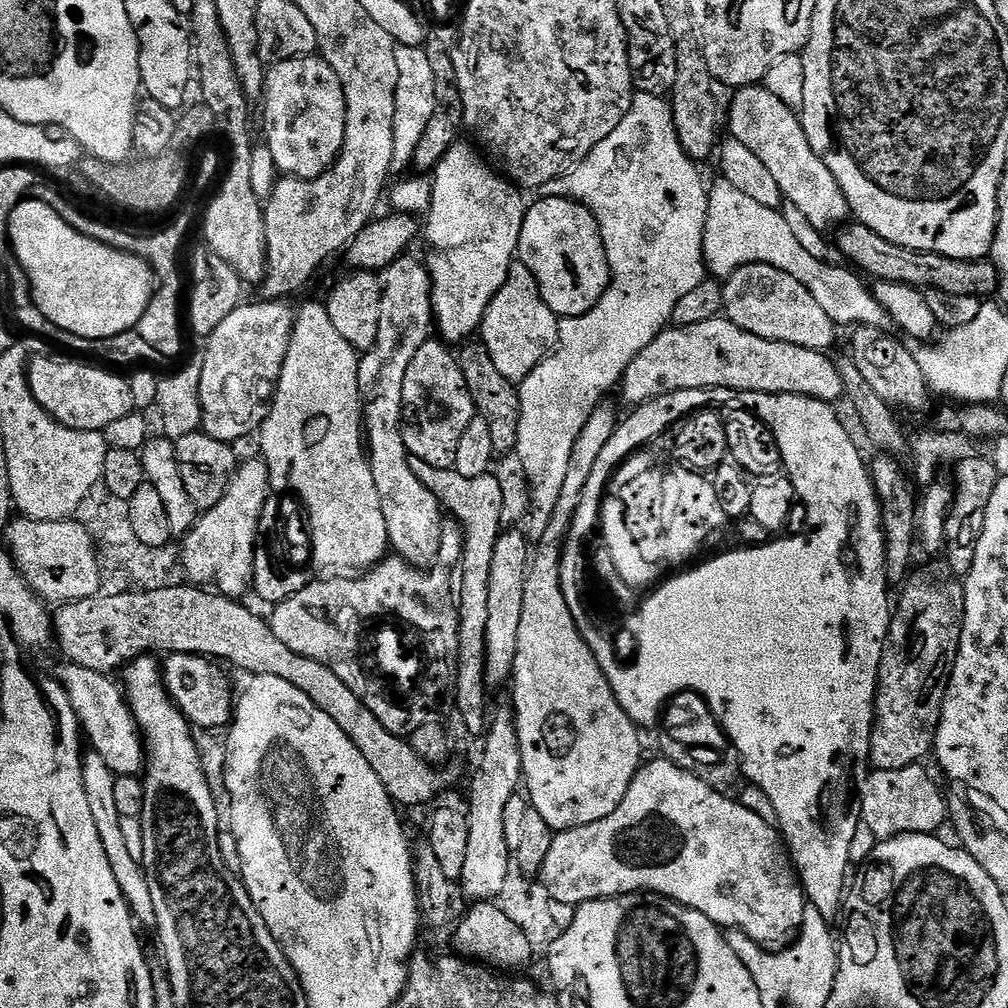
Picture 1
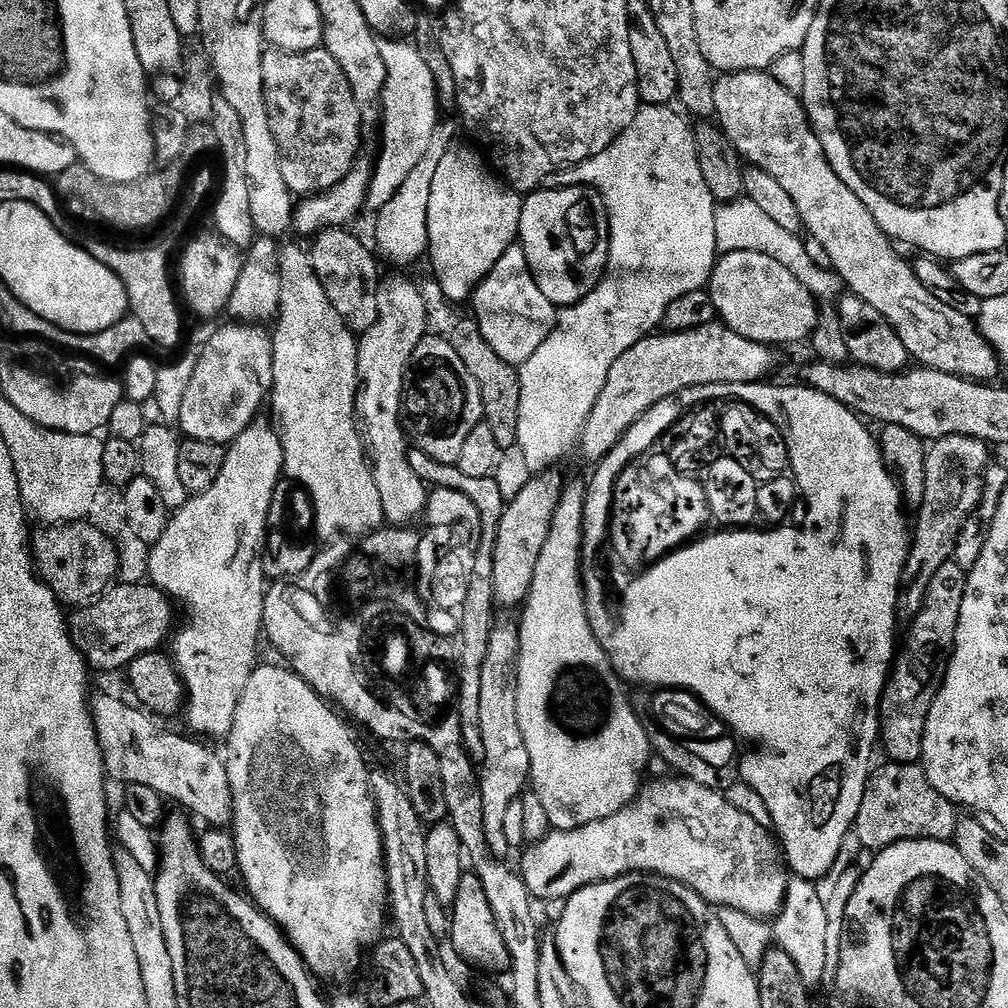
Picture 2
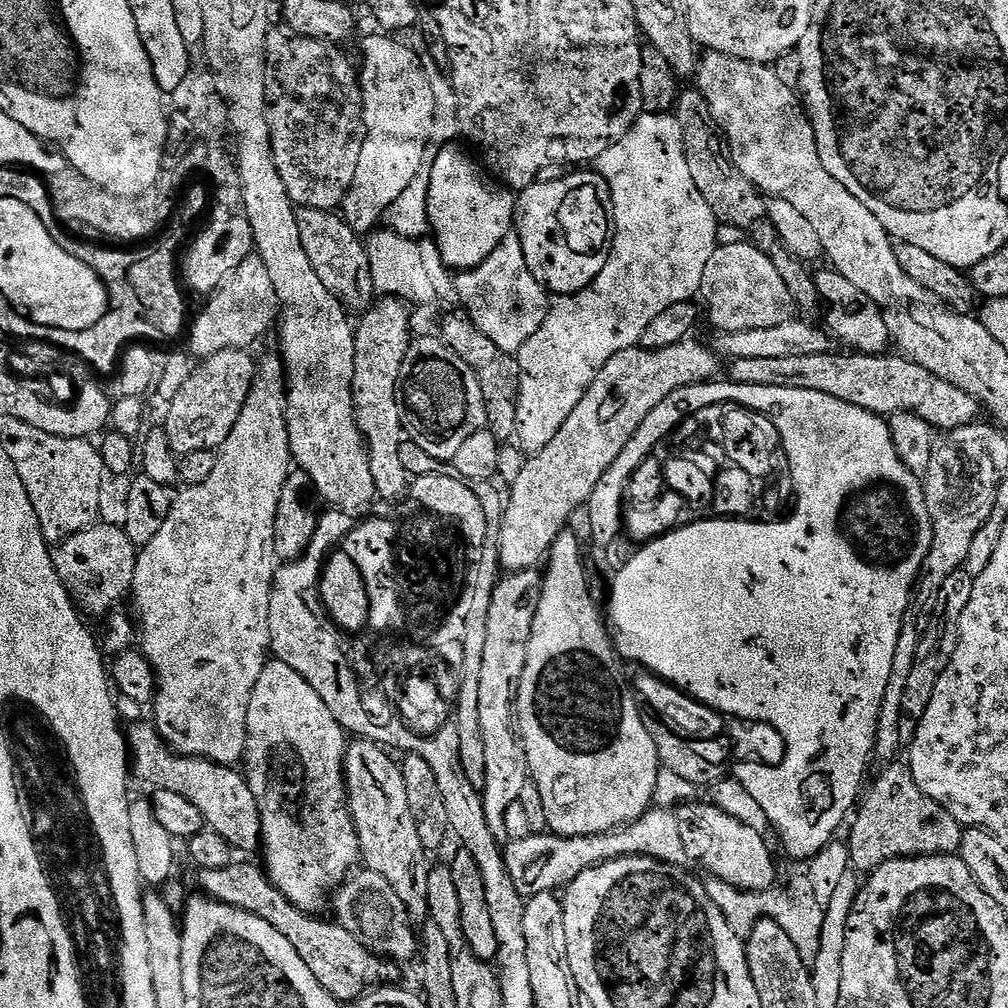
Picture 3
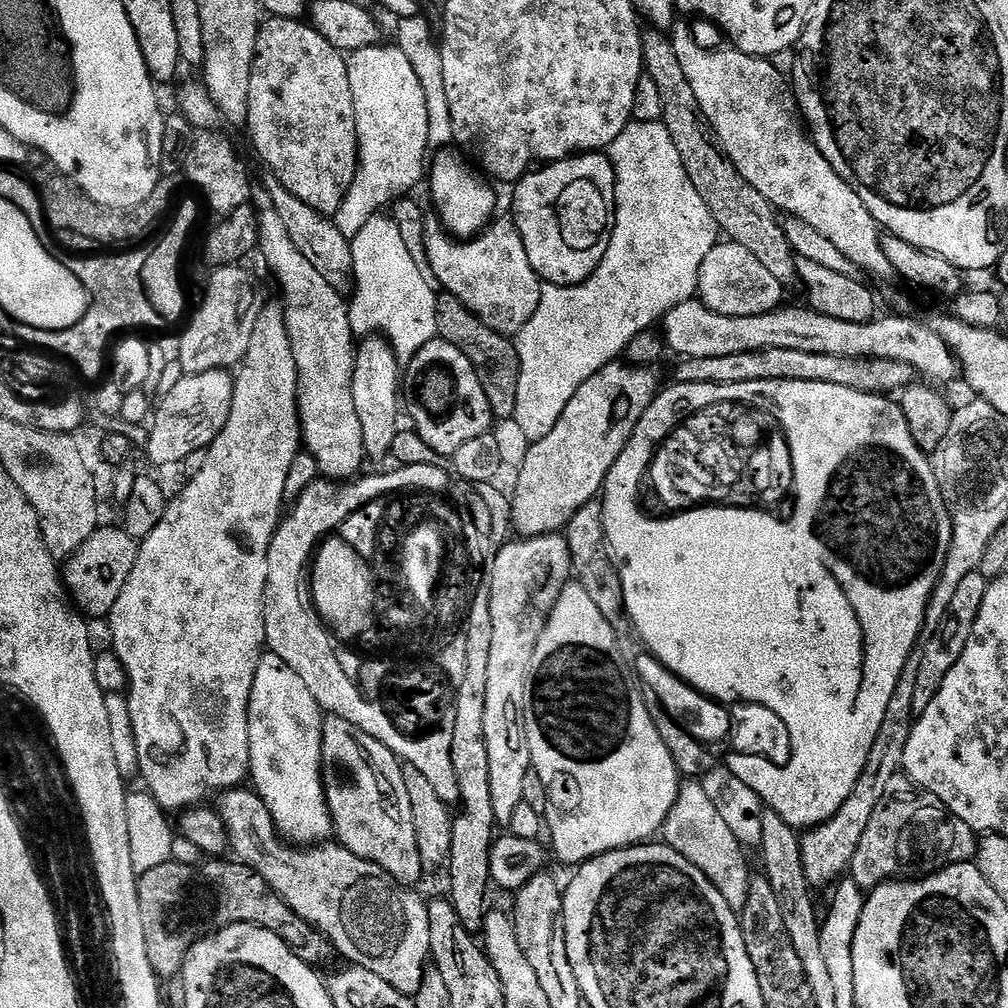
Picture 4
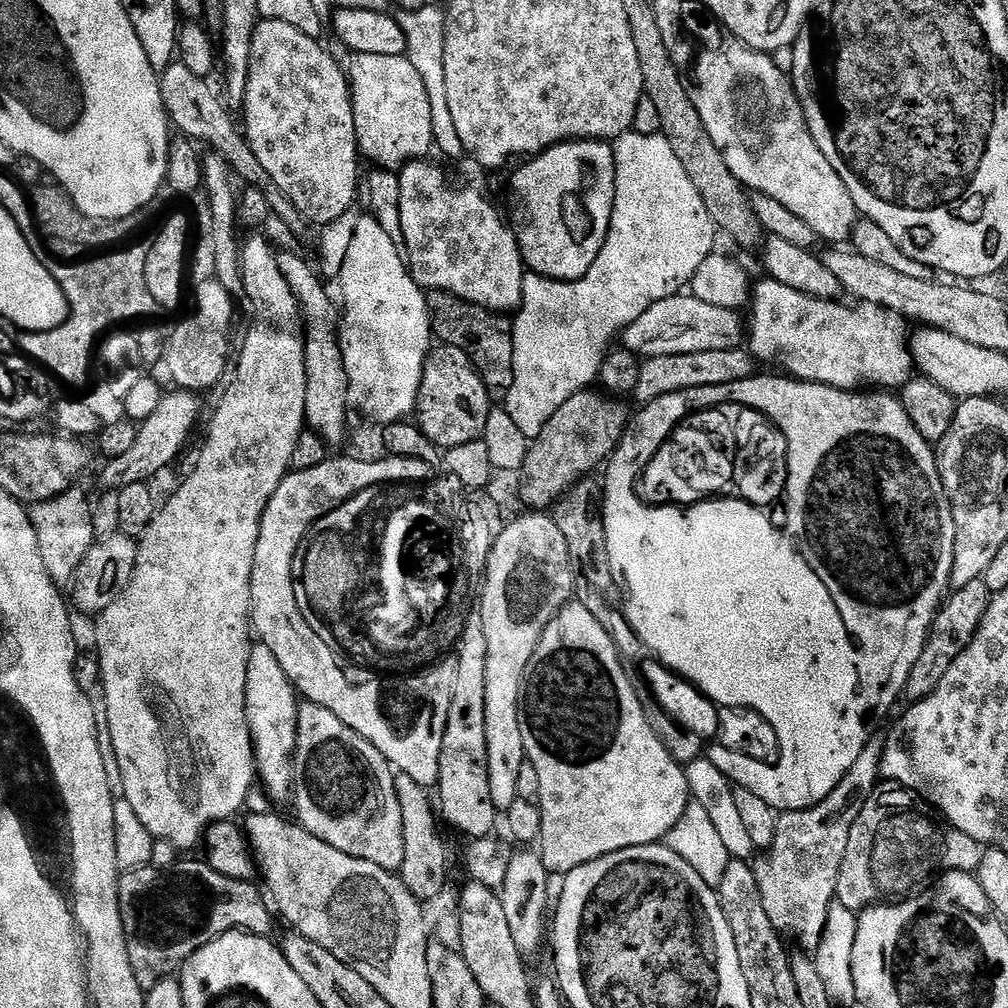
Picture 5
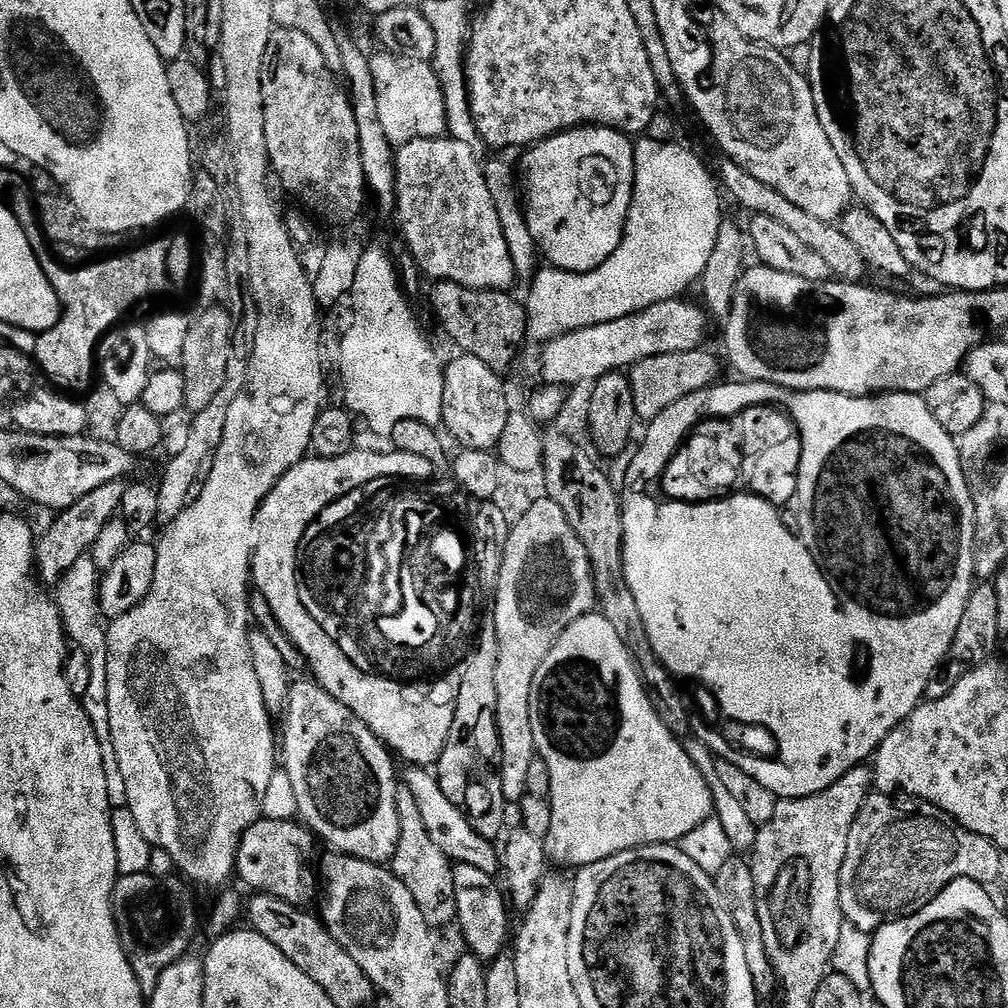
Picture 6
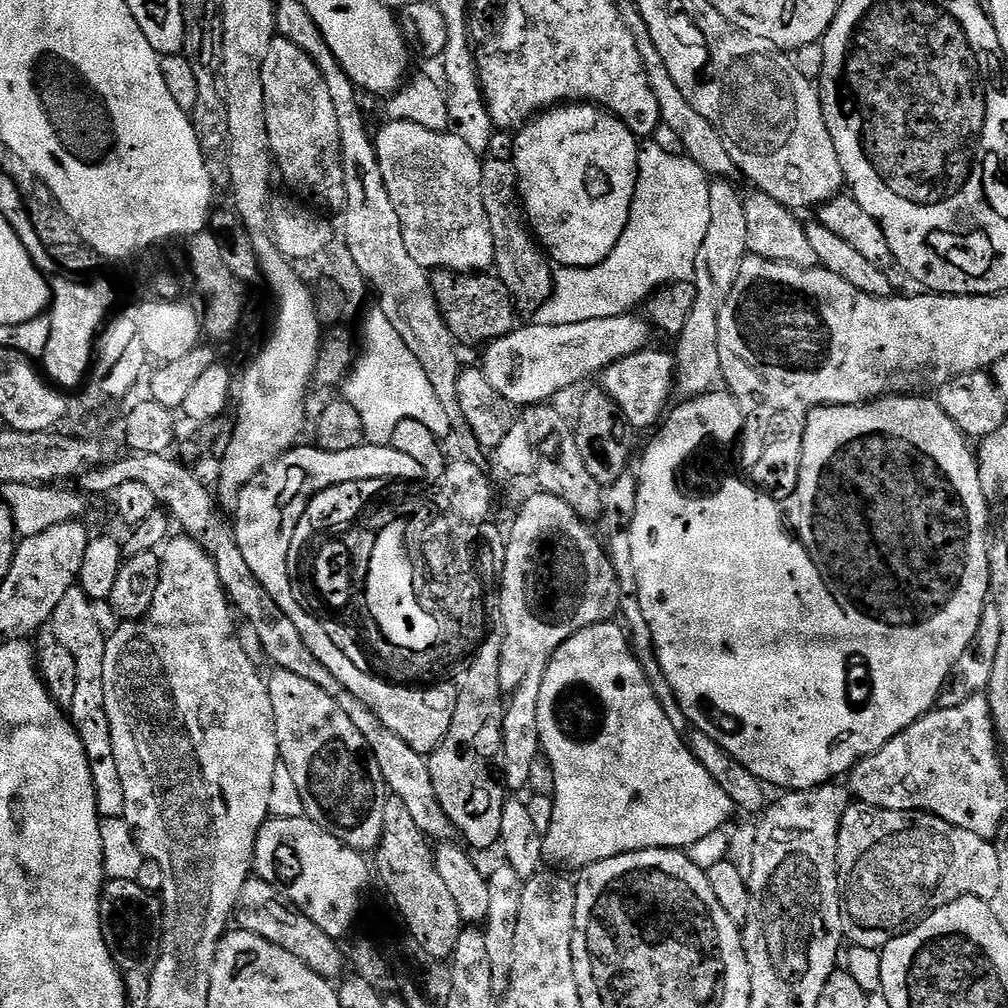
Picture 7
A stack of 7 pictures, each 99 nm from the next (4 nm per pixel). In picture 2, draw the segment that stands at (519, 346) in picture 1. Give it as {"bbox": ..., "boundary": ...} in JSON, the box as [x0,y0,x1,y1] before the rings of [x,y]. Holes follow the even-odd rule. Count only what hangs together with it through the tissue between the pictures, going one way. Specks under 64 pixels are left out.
{"bbox":[471,246,557,366],"boundary":[[[519,246],[508,248],[506,254],[502,254],[502,258],[498,258],[494,270],[490,270],[490,274],[472,293],[471,304],[473,310],[476,311],[474,319],[476,325],[482,330],[482,338],[486,338],[486,342],[490,342],[494,354],[498,354],[498,358],[502,358],[502,362],[513,366],[519,366],[530,358],[534,358],[534,350],[538,350],[538,346],[542,346],[542,342],[546,342],[546,338],[556,328],[557,305],[552,304],[550,298],[546,298],[546,294],[542,294],[542,290],[538,290],[538,282],[532,277],[532,271],[528,269],[526,254]]]}

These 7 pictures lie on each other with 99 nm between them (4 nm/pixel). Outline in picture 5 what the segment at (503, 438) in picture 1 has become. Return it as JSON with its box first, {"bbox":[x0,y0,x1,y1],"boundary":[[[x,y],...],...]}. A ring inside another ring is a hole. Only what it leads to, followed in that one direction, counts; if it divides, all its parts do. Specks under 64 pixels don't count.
{"bbox":[428,291,516,389],"boundary":[[[433,291],[428,296],[428,307],[432,310],[432,327],[435,335],[440,336],[445,345],[463,348],[468,357],[480,371],[484,383],[489,389],[511,389],[516,383],[514,378],[514,346],[511,335],[500,329],[501,313],[492,312],[489,308],[478,306],[474,302],[466,302],[449,292]]]}

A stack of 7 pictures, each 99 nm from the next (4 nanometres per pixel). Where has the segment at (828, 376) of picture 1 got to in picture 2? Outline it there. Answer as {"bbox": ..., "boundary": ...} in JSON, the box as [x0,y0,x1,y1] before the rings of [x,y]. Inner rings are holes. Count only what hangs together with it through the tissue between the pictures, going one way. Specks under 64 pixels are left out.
{"bbox":[578,322,776,462],"boundary":[[[721,322],[698,326],[698,330],[647,336],[610,366],[610,378],[606,378],[606,386],[602,386],[602,394],[580,435],[578,452],[591,462],[602,461],[638,418],[658,402],[679,397],[694,386],[767,381],[776,368],[776,352],[775,347],[752,342]]]}

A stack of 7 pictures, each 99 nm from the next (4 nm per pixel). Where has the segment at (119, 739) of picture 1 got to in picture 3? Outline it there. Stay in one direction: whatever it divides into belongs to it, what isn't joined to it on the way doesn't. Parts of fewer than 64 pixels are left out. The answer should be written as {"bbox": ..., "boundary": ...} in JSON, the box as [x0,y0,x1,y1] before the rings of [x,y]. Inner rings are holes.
{"bbox":[130,723,261,853],"boundary":[[[155,723],[136,724],[130,728],[130,768],[140,780],[149,784],[149,789],[170,790],[182,794],[204,815],[204,823],[209,829],[221,835],[237,853],[252,852],[261,847],[260,815],[258,802],[248,785],[243,771],[227,764],[216,764],[201,756],[182,756],[173,752],[167,742],[160,737]]]}

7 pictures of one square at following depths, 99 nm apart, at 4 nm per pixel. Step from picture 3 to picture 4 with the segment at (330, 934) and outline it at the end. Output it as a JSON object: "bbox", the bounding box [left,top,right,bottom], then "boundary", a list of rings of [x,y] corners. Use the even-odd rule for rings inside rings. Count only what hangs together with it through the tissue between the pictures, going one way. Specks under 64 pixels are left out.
{"bbox":[138,858,334,982],"boundary":[[[212,858],[199,867],[169,862],[157,866],[155,870],[146,870],[146,874],[138,877],[138,910],[142,914],[142,934],[146,934],[146,954],[161,981],[167,982],[171,976],[179,977],[189,950],[205,936],[229,928],[231,924],[252,924],[255,928],[265,928],[278,934],[295,956],[313,966],[321,966],[334,956],[331,942],[314,925],[307,924],[301,916],[294,914],[287,902],[257,872],[245,864],[227,864],[226,861],[224,858]]]}

